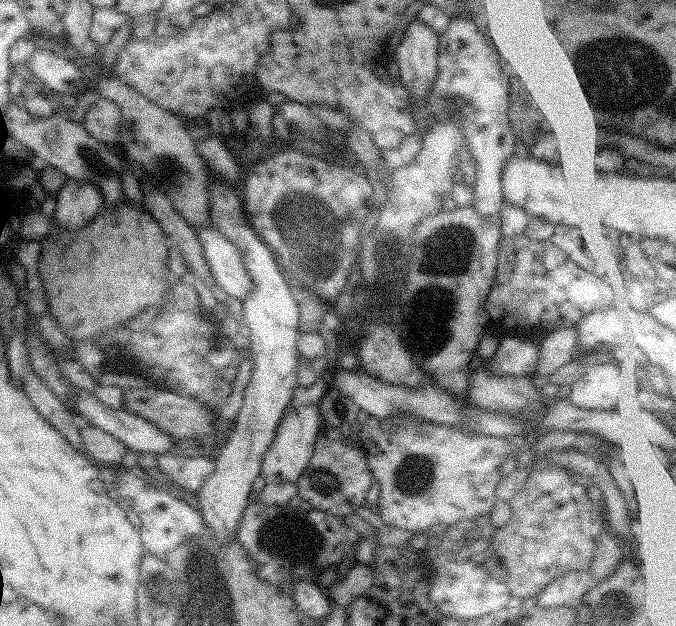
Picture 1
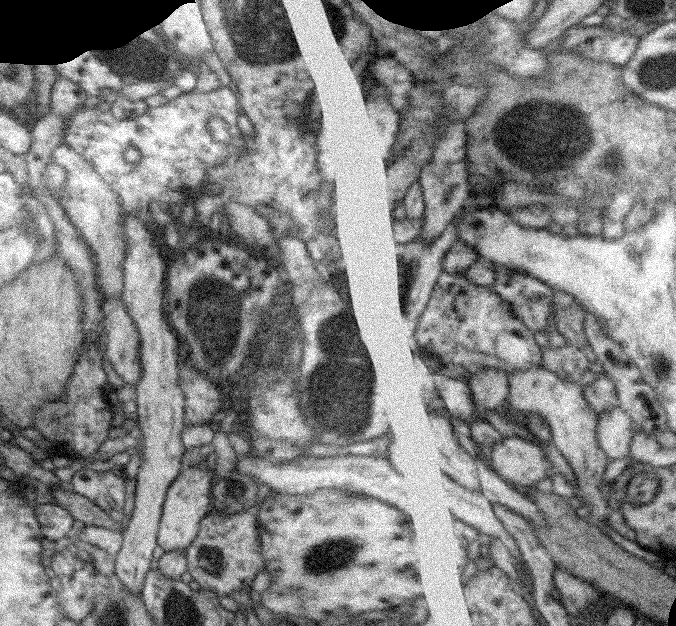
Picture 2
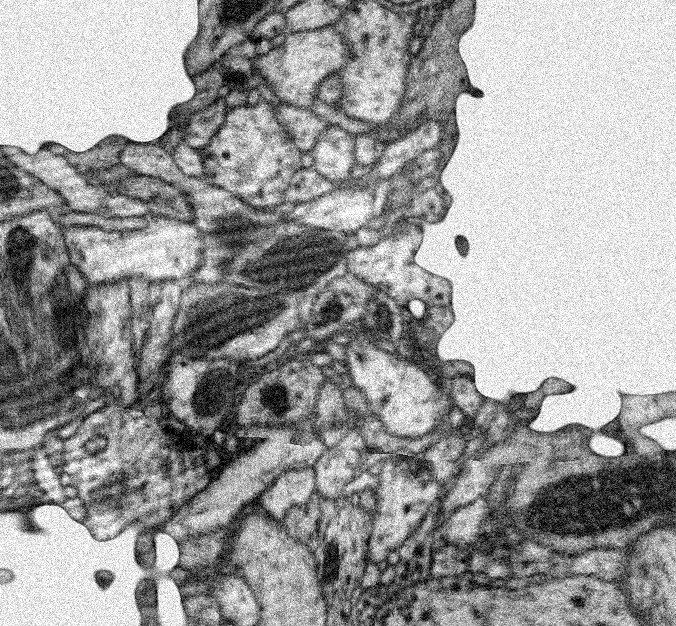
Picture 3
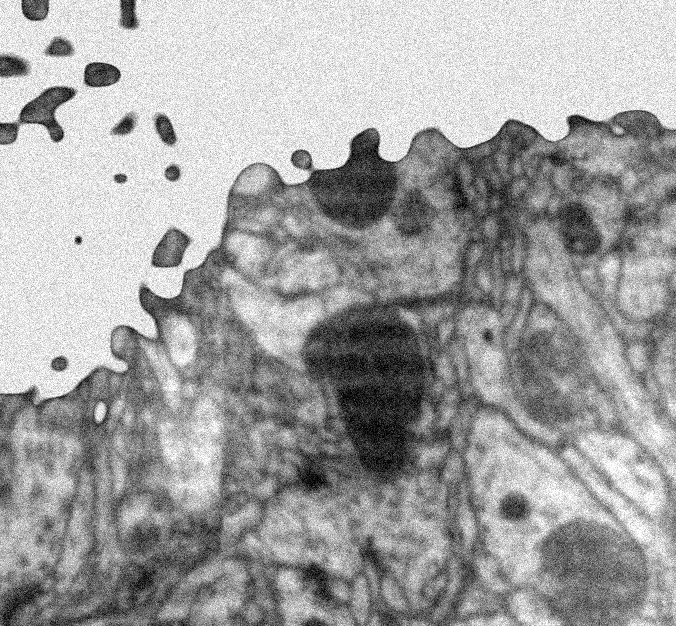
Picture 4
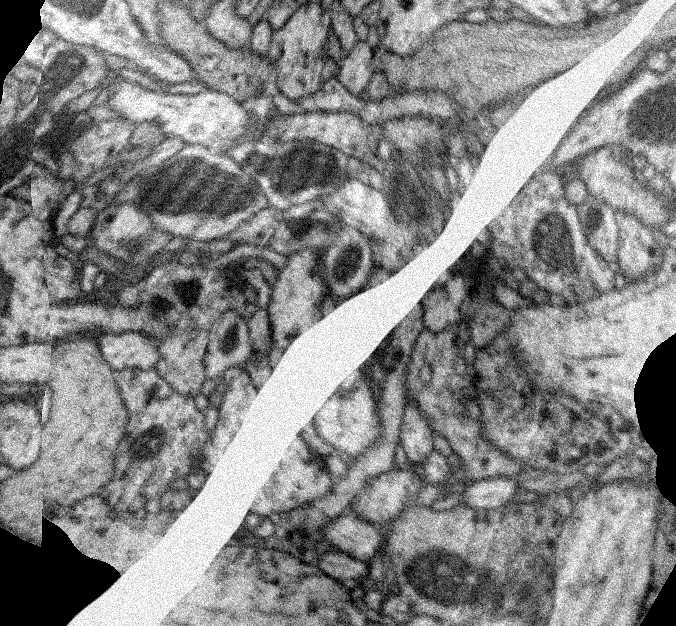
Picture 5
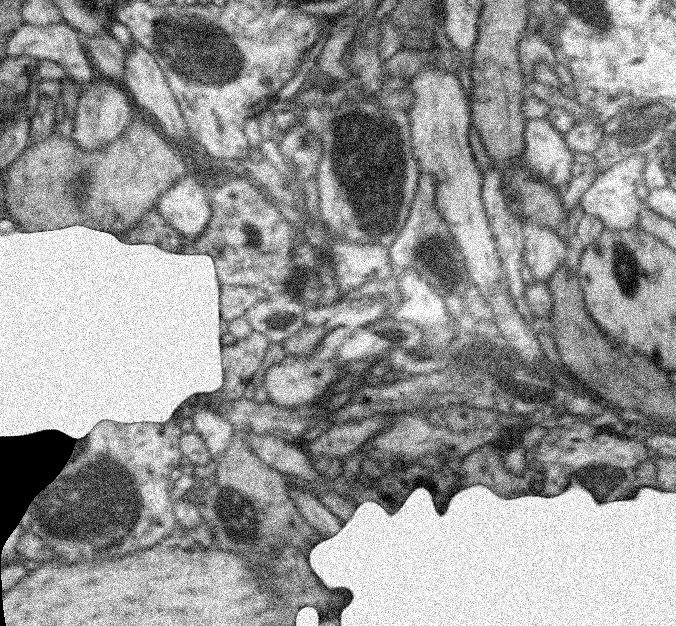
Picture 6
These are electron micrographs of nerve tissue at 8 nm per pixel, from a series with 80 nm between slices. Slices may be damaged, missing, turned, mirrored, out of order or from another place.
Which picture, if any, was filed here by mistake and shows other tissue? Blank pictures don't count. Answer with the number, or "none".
4

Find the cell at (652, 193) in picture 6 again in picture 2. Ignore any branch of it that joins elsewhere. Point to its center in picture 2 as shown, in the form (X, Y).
(615, 429)

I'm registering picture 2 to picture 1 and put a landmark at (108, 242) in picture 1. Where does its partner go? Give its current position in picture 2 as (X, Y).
(21, 320)

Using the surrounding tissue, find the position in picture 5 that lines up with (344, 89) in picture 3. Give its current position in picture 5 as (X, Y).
(388, 15)

